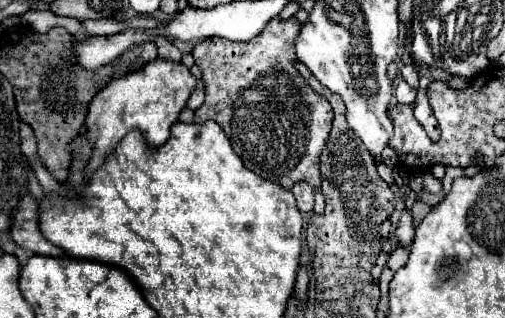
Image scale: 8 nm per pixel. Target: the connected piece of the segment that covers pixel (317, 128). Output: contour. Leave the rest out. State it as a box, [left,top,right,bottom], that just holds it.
[193,17,333,191]

